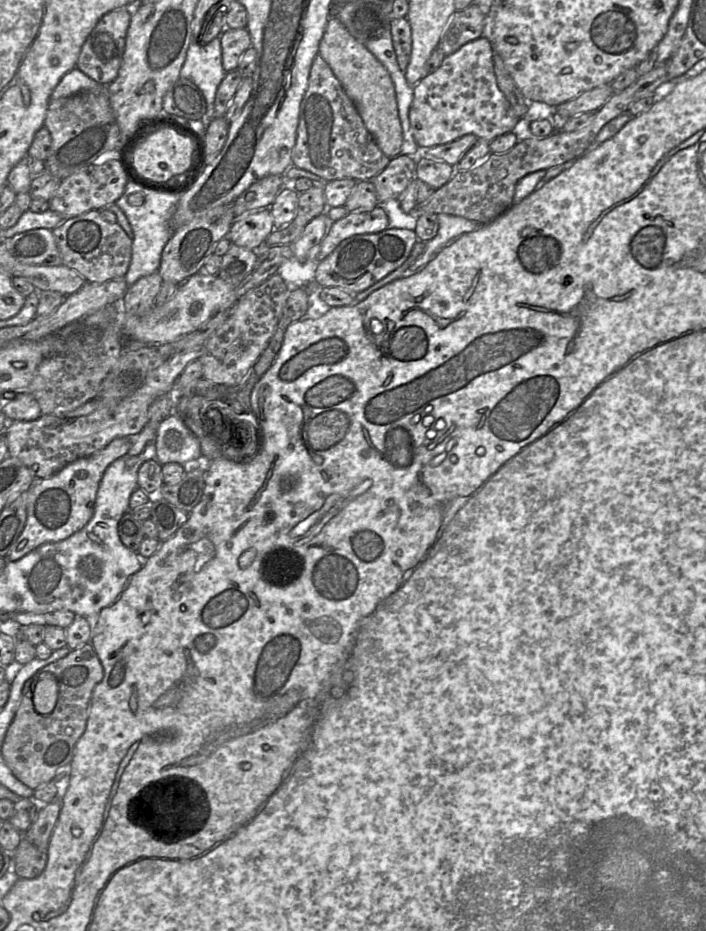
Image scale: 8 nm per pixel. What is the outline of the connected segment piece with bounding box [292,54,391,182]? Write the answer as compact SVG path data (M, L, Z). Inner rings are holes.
M318 54L312 63L308 88L300 106L292 165L327 182L343 178L359 182L372 181L390 160L377 146L340 81Z

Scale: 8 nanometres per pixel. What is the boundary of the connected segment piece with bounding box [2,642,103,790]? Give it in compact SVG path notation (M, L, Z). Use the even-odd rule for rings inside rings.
M87 642L81 647L71 650L65 657L42 667L25 682L19 708L2 745L2 756L5 763L23 784L35 790L52 781L60 768L71 763L75 746L86 728L93 690L102 678L102 664L92 644ZM44 673L52 673L56 677L59 687L55 708L48 714L37 712L33 704L35 686Z

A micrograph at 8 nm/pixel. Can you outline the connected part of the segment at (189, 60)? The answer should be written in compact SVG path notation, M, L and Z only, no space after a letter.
M221 37L214 38L206 45L192 41L180 70L180 77L195 83L205 97L207 109L201 120L205 129L214 118L216 92L225 75L226 71L222 65Z

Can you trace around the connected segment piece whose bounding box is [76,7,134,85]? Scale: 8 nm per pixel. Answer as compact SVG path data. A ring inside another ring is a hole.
M123 7L105 14L98 21L82 46L76 67L97 83L109 85L118 75L133 8L134 7Z

